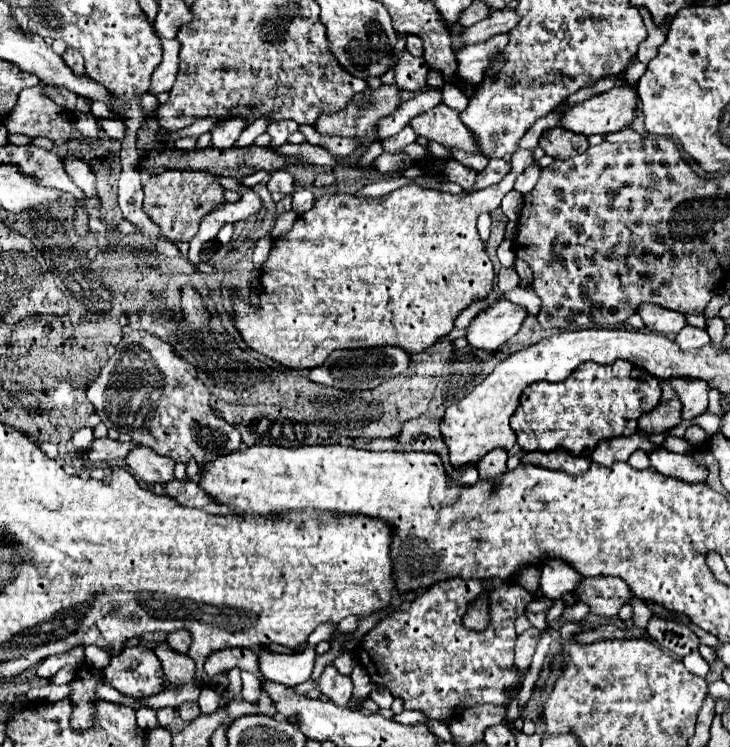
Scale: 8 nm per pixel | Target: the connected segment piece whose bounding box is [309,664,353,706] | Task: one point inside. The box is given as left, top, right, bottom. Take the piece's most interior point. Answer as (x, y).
(338, 688)

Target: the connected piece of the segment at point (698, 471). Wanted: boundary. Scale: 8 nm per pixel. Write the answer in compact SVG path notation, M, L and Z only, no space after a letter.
M657 446L649 454L649 460L651 466L665 476L681 478L687 482L703 482L707 478L707 468L697 464L691 454L673 454L663 446Z

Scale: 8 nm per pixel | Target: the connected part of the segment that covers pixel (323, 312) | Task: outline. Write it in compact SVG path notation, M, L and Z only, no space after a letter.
M517 150L511 172L489 188L451 196L407 184L379 198L359 200L351 194L325 194L313 208L301 214L293 230L273 242L271 254L261 270L263 294L259 308L233 300L235 328L243 340L263 356L287 368L315 368L337 348L397 346L409 354L429 348L439 336L453 330L453 320L471 304L485 302L493 292L493 264L477 232L481 212L499 208L503 196L513 190L515 178L533 164L533 150Z

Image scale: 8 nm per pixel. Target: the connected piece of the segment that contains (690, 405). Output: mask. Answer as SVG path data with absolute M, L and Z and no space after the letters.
M667 380L667 382L679 394L679 400L683 404L683 420L693 420L695 416L707 410L709 384L701 384L699 380Z

